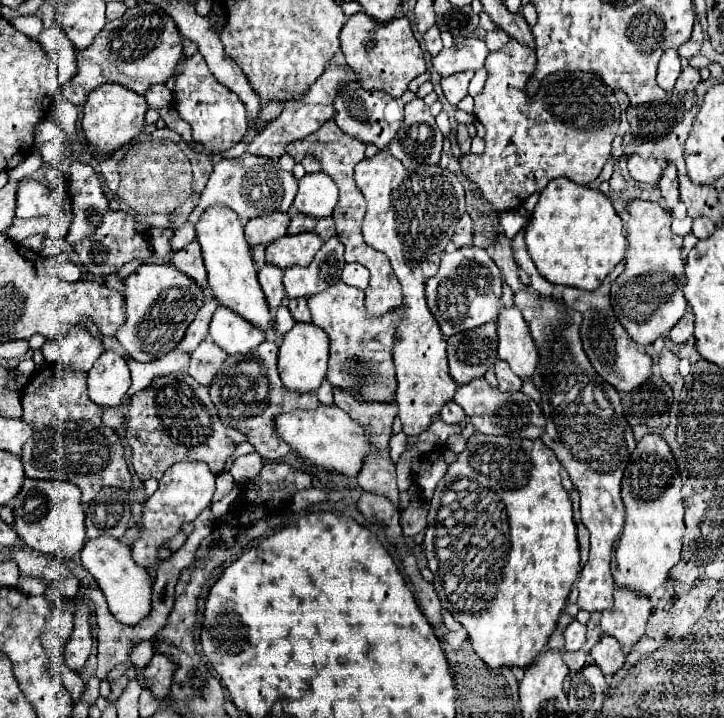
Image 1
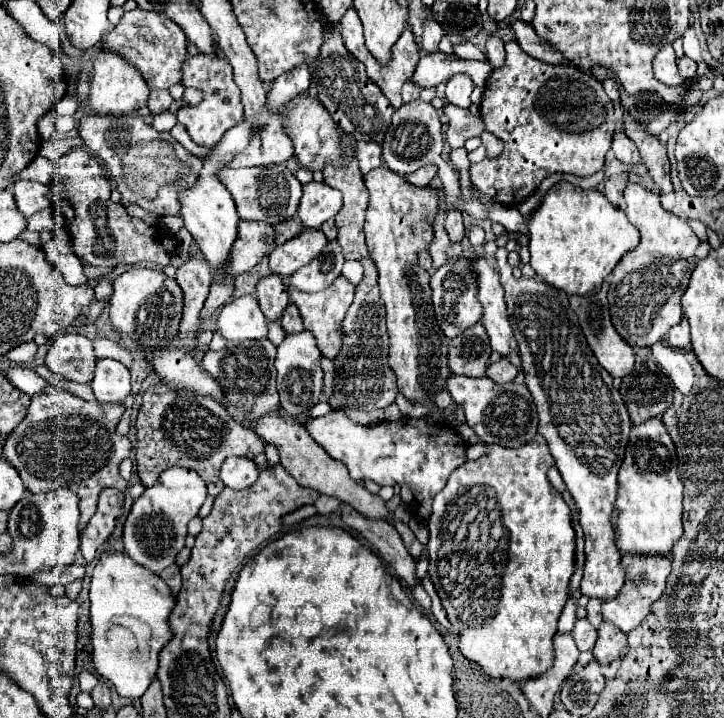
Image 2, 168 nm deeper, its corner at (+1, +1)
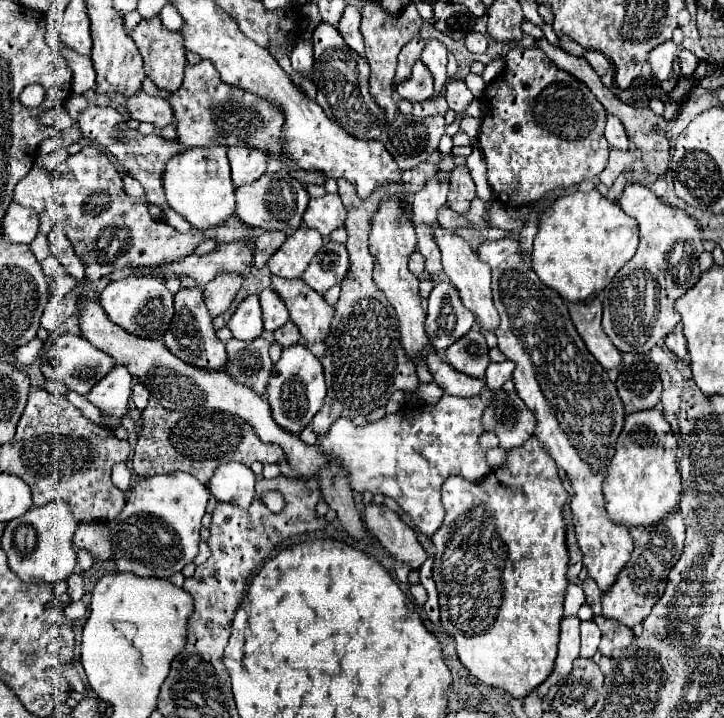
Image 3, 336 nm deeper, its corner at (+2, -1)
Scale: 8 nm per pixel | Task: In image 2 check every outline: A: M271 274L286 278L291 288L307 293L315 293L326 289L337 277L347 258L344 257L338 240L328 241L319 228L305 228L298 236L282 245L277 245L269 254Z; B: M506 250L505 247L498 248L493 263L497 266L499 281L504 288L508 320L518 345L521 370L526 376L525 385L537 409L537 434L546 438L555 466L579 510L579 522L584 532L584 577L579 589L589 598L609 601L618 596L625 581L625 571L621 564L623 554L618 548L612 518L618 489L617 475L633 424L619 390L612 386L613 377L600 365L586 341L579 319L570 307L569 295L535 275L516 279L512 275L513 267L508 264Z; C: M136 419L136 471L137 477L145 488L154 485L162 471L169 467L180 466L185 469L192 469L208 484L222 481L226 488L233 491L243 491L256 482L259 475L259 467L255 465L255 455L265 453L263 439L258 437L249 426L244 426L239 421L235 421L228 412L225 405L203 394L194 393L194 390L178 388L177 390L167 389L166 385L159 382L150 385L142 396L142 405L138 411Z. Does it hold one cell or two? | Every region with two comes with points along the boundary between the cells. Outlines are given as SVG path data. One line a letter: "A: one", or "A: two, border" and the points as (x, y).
A: two, border (328, 241), (312, 260), (285, 277)
B: one
C: two, border (250, 458), (245, 456), (229, 456), (221, 464), (218, 473), (219, 480)

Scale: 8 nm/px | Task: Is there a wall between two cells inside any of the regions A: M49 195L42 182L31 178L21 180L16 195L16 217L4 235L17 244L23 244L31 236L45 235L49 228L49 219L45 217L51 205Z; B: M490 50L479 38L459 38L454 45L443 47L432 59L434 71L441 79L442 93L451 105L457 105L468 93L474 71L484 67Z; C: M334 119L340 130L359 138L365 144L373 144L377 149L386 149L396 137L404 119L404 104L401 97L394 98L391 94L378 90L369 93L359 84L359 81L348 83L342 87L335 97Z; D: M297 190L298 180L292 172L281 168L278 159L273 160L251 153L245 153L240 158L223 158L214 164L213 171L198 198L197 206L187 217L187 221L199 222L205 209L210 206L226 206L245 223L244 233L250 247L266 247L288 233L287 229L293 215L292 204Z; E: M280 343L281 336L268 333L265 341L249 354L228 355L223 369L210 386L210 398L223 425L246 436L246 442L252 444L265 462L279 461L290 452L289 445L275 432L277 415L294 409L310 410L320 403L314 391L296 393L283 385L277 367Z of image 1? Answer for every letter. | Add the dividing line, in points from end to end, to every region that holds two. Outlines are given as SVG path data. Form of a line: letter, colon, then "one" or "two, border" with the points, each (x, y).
A: two, border (15, 217), (30, 217), (44, 217)
B: two, border (473, 71), (466, 69), (443, 77)
C: one
D: two, border (290, 212), (266, 213), (252, 217), (245, 223)
E: one

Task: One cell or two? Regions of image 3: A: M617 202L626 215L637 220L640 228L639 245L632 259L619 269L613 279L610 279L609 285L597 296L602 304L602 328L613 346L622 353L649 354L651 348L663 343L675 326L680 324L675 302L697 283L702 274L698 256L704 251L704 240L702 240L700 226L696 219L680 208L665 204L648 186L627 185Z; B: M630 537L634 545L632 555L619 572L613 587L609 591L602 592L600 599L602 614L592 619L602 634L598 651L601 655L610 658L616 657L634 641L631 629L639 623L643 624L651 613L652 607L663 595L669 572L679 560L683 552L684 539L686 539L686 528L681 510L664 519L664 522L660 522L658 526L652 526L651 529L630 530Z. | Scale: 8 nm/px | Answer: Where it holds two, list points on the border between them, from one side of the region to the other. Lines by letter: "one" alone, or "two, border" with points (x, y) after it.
A: one
B: two, border (602, 613), (606, 617), (614, 618), (618, 622), (625, 624), (630, 629)

